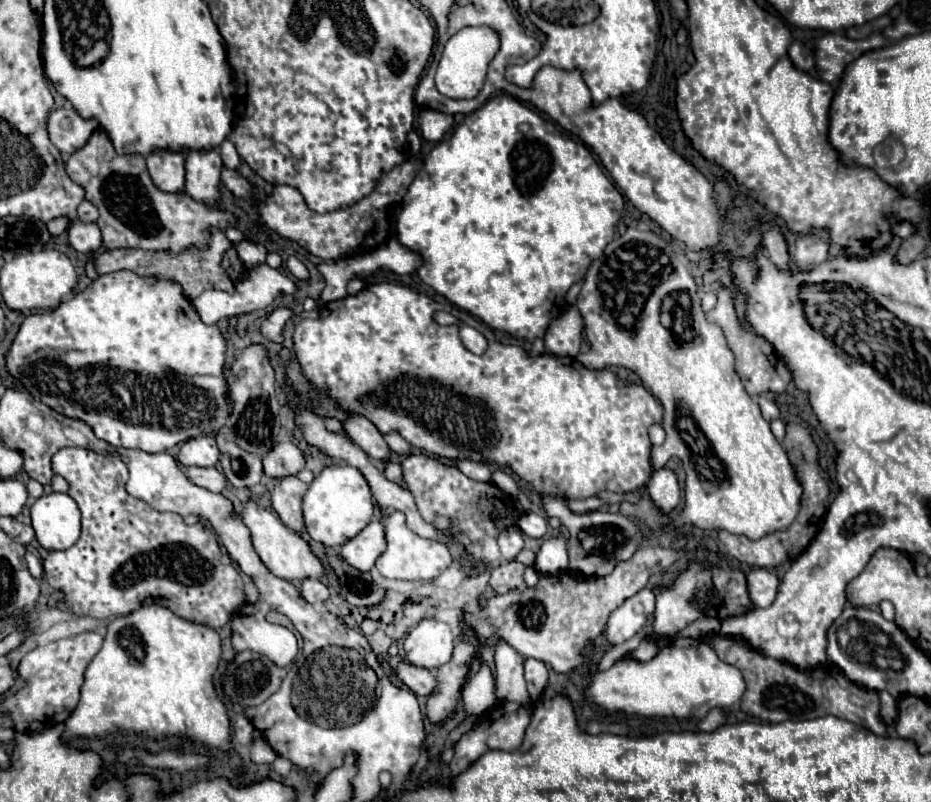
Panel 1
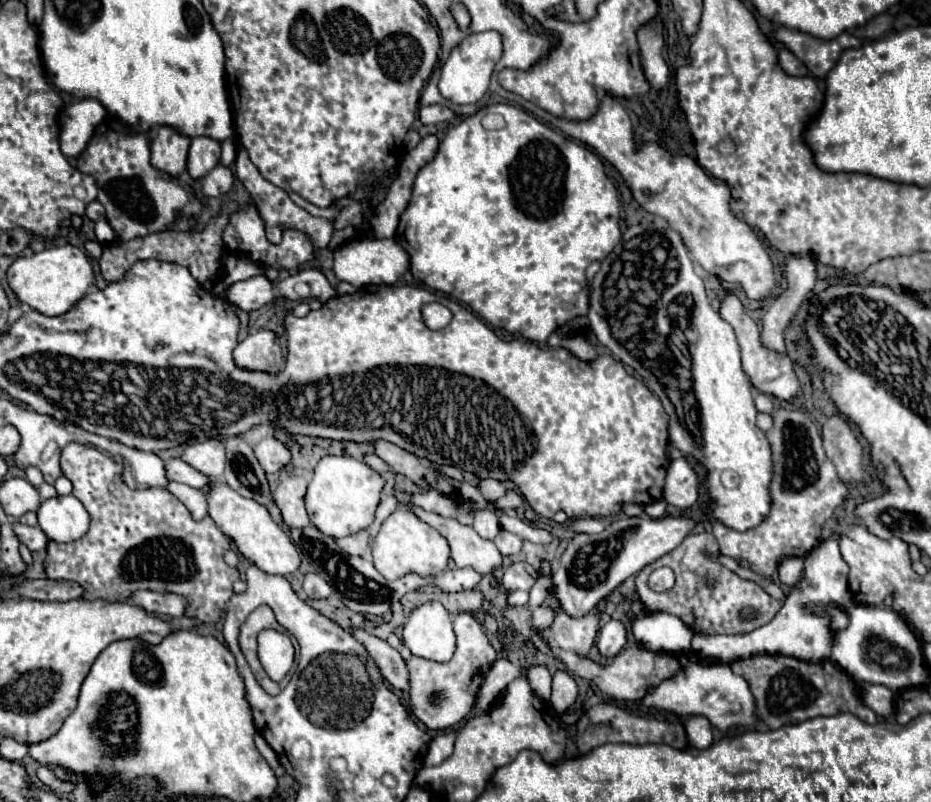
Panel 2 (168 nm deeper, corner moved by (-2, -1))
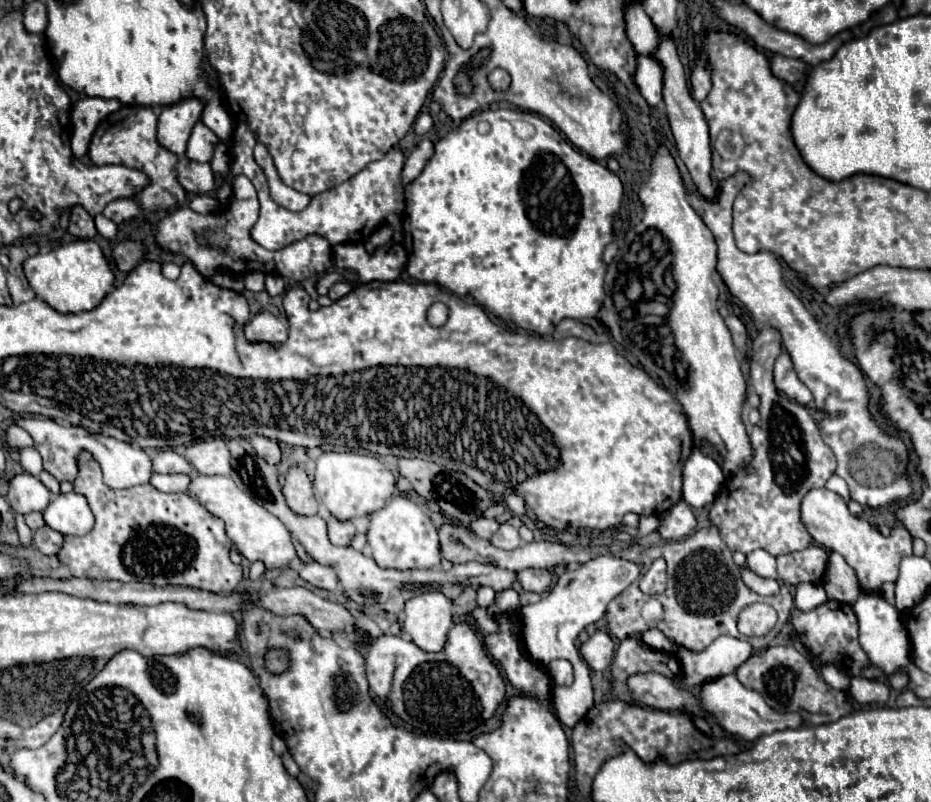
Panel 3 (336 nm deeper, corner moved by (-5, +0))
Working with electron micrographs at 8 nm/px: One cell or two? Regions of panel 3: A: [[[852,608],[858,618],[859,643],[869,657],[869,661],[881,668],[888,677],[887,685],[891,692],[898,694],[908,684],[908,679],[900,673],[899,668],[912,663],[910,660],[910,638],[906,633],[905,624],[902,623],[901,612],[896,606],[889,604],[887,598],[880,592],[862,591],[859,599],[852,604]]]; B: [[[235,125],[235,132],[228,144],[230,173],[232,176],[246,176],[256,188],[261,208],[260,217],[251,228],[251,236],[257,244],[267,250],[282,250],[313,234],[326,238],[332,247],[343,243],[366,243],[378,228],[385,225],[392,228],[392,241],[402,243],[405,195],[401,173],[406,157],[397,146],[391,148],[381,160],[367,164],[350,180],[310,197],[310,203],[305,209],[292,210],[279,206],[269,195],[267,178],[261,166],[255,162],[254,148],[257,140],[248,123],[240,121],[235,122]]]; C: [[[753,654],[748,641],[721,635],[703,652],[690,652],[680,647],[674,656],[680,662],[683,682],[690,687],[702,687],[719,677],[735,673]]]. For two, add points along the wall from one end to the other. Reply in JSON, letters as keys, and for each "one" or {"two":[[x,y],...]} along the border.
{"A":"one","B":"one","C":"one"}

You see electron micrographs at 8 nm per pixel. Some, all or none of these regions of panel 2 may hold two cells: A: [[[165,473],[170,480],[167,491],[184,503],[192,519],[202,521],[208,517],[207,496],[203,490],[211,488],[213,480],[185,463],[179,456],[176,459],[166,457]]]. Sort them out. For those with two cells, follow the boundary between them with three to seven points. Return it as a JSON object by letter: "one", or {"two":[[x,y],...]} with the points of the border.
{"A":{"two":[[170,482],[172,480],[182,482],[202,490]]}}

